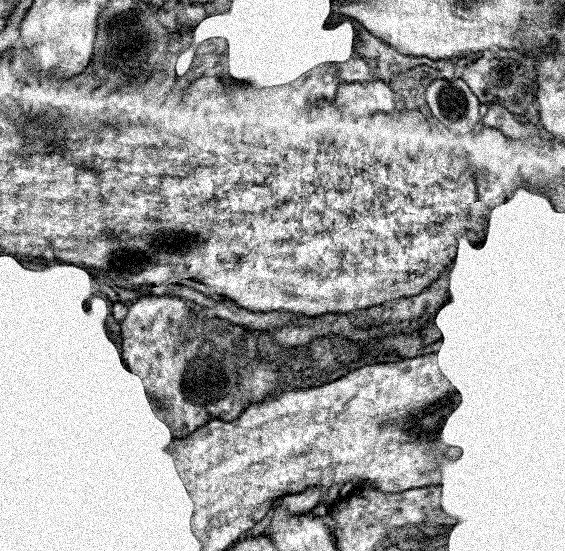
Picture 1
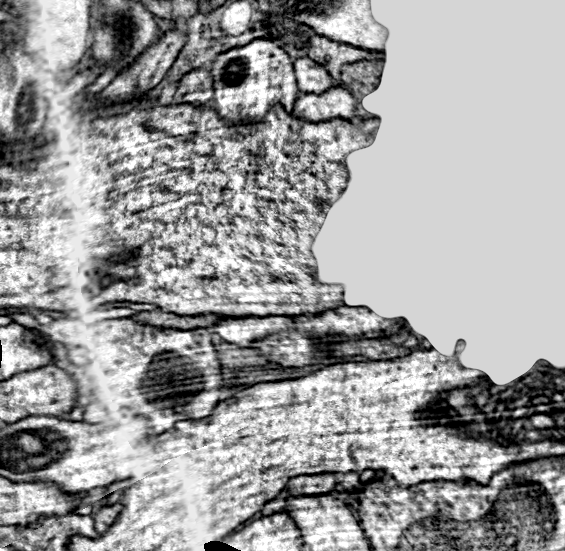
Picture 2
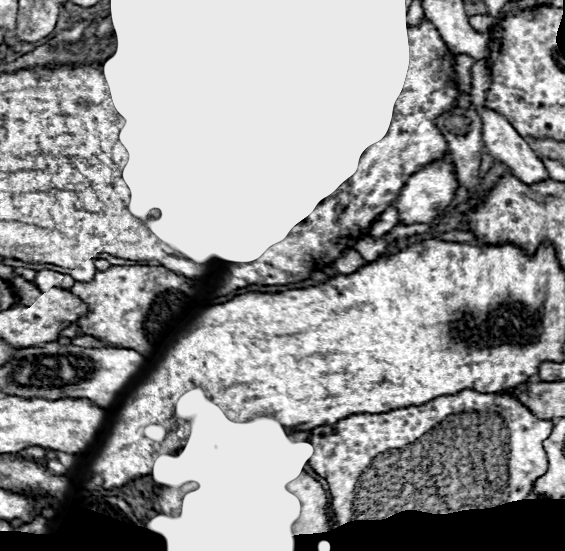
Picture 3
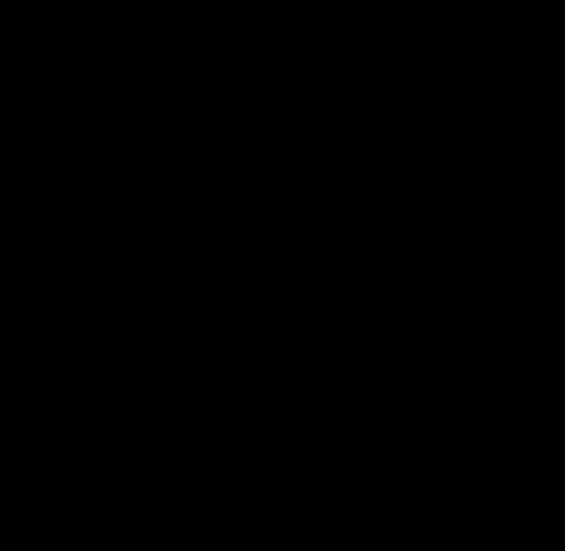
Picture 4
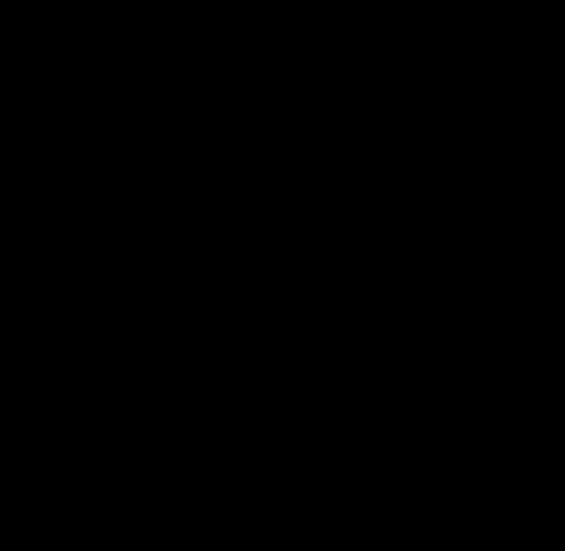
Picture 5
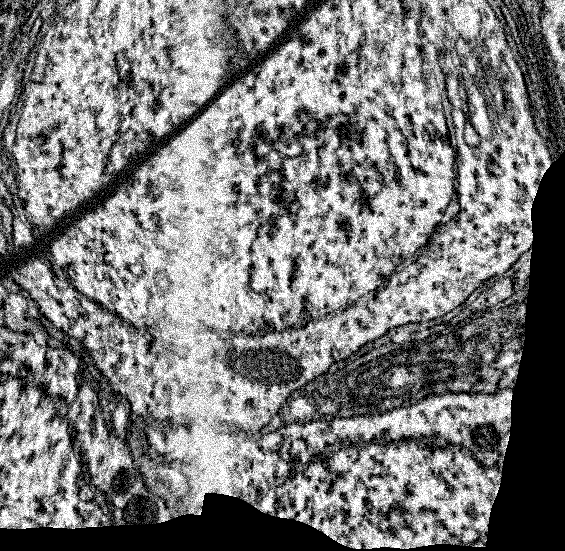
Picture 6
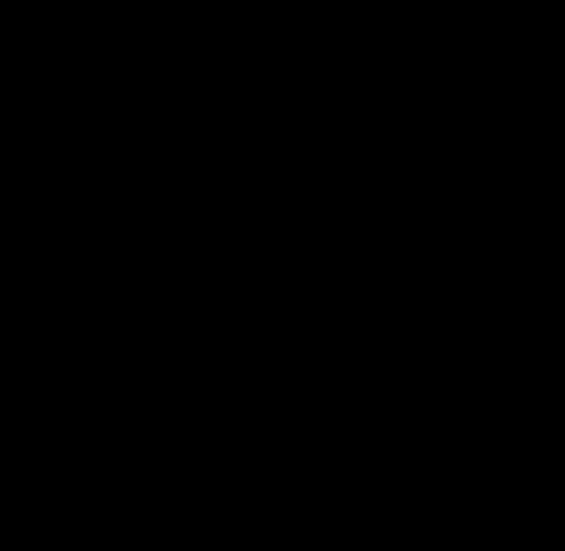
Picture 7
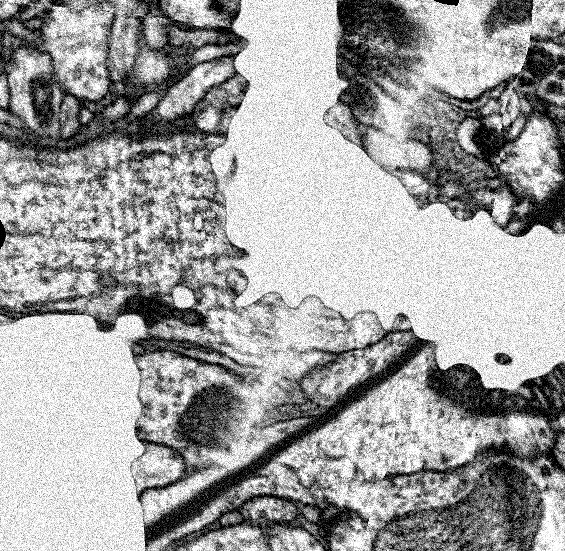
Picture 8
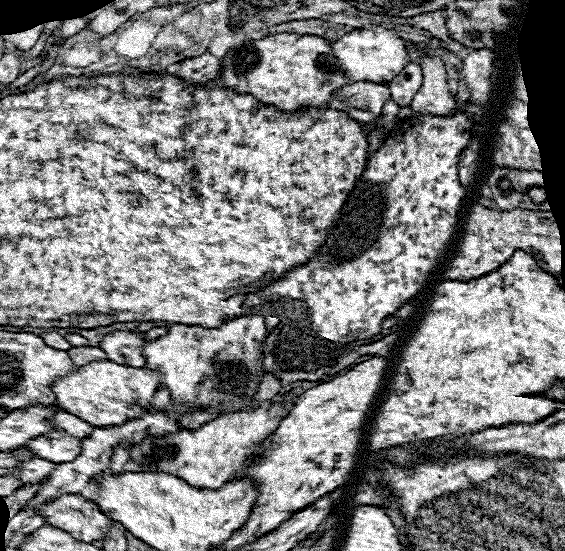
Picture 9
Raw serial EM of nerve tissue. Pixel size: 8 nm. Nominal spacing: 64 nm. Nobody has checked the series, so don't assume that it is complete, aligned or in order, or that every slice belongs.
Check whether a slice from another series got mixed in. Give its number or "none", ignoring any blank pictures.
6

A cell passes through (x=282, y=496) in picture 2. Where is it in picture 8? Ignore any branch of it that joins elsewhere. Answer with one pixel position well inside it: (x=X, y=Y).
(x=235, y=517)

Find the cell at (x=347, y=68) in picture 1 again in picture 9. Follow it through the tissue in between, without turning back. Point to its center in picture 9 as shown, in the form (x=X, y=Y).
(x=376, y=55)

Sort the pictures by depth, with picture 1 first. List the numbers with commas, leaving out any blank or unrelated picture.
1, 2, 8, 3, 9

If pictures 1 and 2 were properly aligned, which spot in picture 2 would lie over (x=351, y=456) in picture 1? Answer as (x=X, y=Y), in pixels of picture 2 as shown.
(x=369, y=441)

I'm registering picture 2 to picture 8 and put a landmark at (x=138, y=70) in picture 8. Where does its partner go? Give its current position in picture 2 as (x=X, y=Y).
(x=114, y=34)

